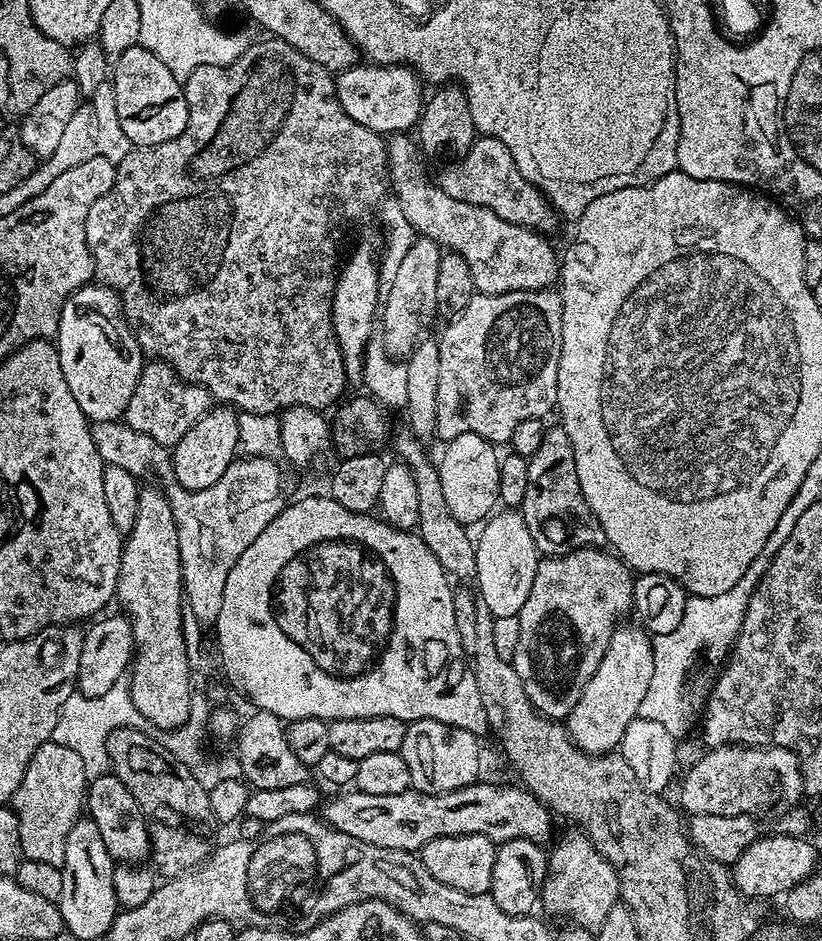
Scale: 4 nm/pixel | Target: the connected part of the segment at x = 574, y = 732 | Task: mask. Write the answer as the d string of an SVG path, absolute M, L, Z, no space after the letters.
M639 626L633 628L617 627L612 635L610 646L594 674L586 682L584 693L578 698L574 710L568 715L566 727L568 735L578 747L592 756L603 756L606 752L619 749L622 734L626 734L626 726L640 714L642 698L646 698L646 690L650 687L650 677L654 675L654 650L652 637Z

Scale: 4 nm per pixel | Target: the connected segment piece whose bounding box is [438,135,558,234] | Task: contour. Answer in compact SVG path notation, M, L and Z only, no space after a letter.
M481 135L470 146L469 152L455 162L449 163L438 175L438 183L450 198L458 198L458 202L470 202L474 206L482 206L486 210L494 210L498 218L506 218L506 222L520 224L523 228L532 228L541 234L552 234L558 221L557 209L544 197L540 189L534 187L514 166L514 158L510 158L510 150L498 142L498 138Z

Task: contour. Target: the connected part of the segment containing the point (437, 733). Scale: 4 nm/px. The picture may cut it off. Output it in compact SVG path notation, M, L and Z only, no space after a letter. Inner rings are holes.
M414 720L408 724L399 753L410 766L412 788L418 792L442 794L477 783L480 776L480 744L474 734L437 720Z

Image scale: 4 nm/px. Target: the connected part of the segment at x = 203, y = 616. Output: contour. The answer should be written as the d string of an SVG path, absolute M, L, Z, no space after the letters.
M266 456L237 458L226 474L214 486L206 486L206 490L191 492L175 482L167 485L170 510L174 510L174 522L178 526L186 606L191 619L201 626L215 625L222 611L222 594L226 594L226 578L230 578L234 562L242 558L250 542L286 507L284 480L276 462Z

